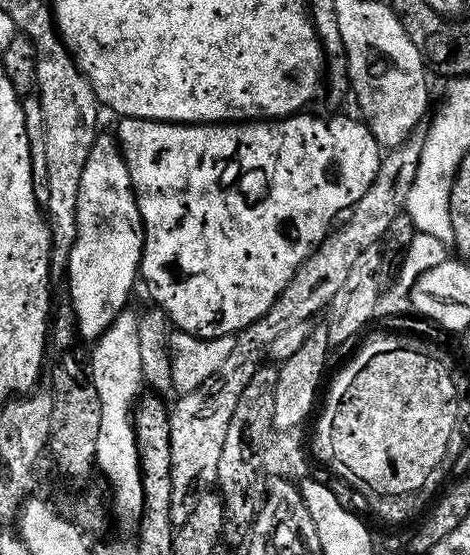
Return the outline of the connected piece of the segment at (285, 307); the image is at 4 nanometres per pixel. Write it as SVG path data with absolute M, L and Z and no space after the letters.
M415 135L409 137L403 145L397 145L383 156L380 171L376 175L372 187L368 187L368 195L364 195L364 199L360 199L360 203L354 206L349 214L350 222L347 225L339 224L330 236L315 249L312 256L299 267L292 283L288 283L288 287L284 287L284 291L278 296L276 303L272 303L268 315L256 319L256 323L252 323L246 330L234 337L232 356L224 362L224 367L220 367L220 371L216 371L216 375L212 375L212 379L208 379L208 383L204 383L196 391L177 398L178 406L173 406L170 414L170 442L172 443L172 507L170 510L172 511L172 523L176 527L188 523L188 518L192 516L192 510L195 509L198 502L199 494L216 486L217 468L220 455L223 454L228 425L232 420L232 415L235 414L240 395L247 390L248 385L252 383L253 376L267 360L272 343L276 343L280 339L280 335L292 331L292 327L300 327L313 322L312 319L317 313L325 314L333 299L339 294L341 287L352 274L352 269L359 262L360 255L364 255L364 251L375 248L379 244L377 241L397 223L398 216L403 216L406 200L409 192L412 191L412 183L416 183L416 171L420 171L420 155L425 142L425 136Z

